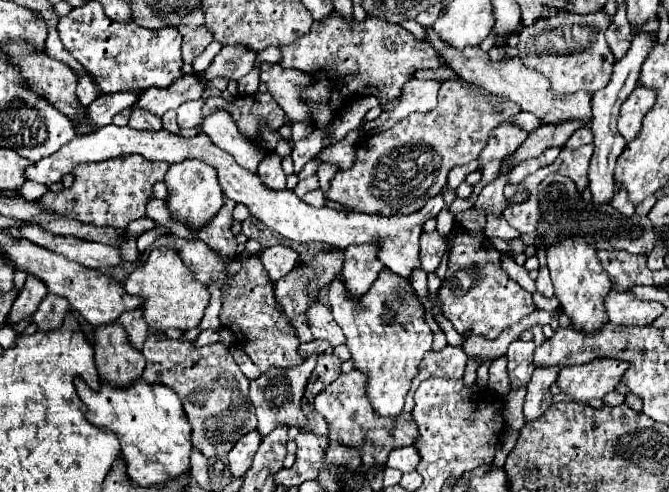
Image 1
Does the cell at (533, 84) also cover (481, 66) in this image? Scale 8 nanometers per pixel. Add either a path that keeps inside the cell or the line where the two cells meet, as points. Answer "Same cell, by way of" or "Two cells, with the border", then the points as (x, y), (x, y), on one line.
Same cell, by way of (496, 78)

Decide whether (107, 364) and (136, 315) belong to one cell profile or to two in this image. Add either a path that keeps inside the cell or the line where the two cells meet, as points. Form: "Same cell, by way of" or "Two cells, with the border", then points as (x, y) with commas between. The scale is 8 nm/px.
Two cells, with the border (119, 321), (122, 323), (122, 326), (124, 326), (124, 328), (126, 329), (128, 338), (130, 339), (132, 346), (141, 349)

